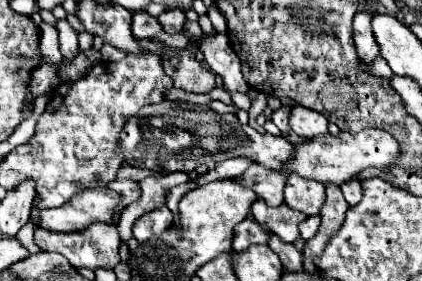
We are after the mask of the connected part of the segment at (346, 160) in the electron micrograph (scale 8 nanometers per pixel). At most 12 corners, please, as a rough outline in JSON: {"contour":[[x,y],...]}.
{"contour":[[367,127],[297,145],[283,173],[343,185],[399,159],[397,139]]}

